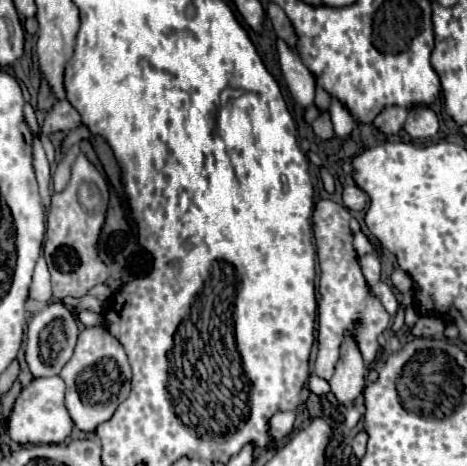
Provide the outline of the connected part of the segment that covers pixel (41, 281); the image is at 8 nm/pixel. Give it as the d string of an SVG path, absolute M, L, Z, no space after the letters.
M41 255L34 268L32 282L29 288L29 297L39 300L39 302L51 302L53 294L51 294L50 273L43 255Z

